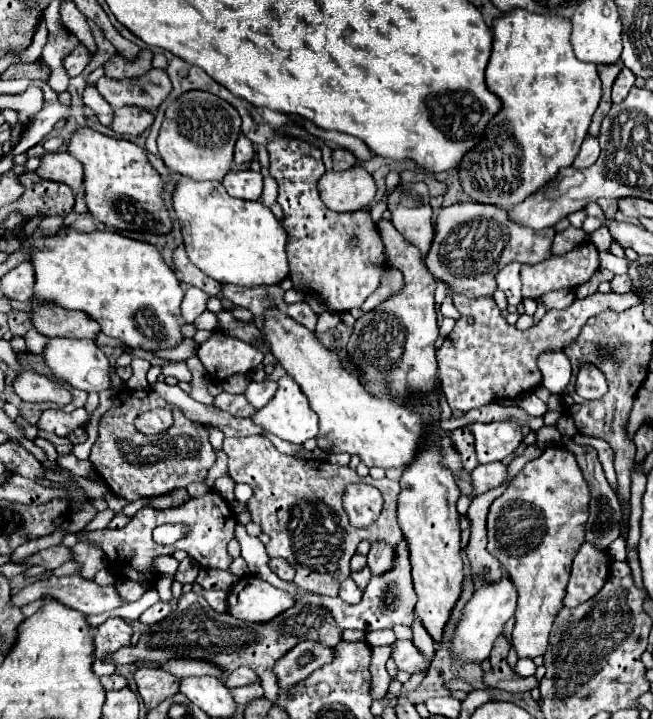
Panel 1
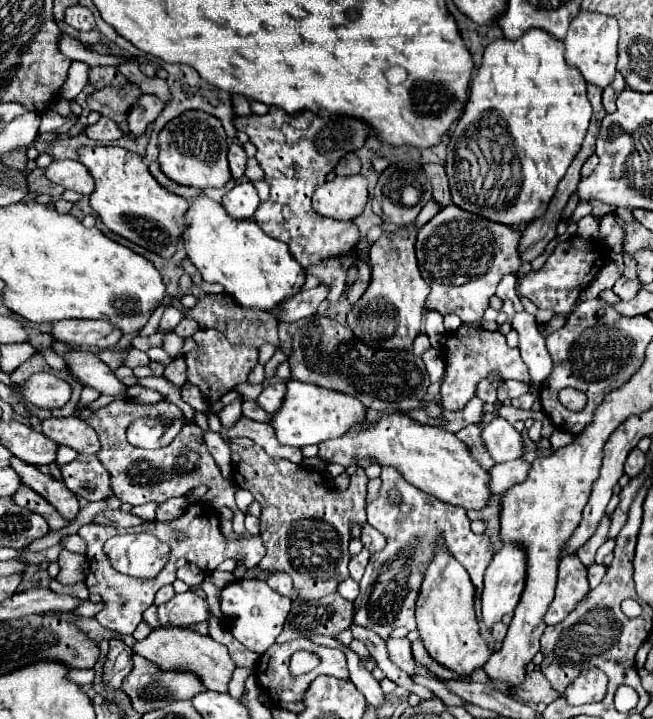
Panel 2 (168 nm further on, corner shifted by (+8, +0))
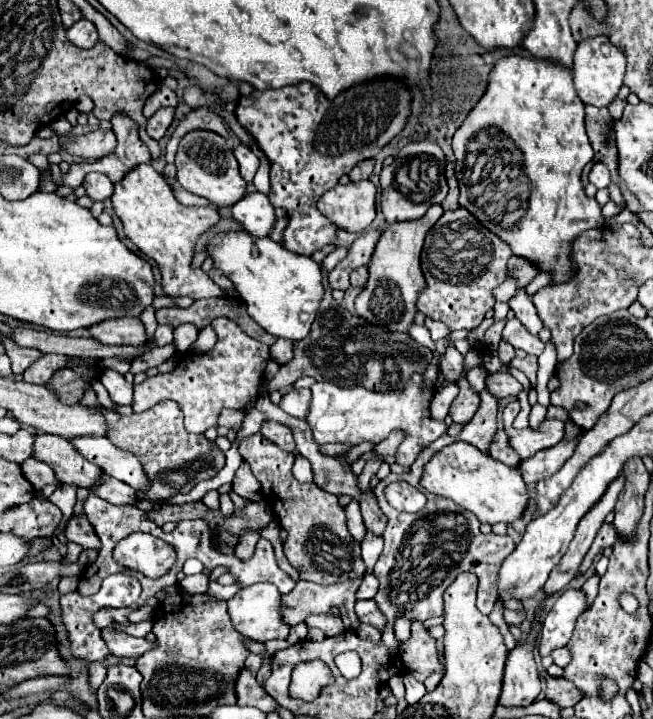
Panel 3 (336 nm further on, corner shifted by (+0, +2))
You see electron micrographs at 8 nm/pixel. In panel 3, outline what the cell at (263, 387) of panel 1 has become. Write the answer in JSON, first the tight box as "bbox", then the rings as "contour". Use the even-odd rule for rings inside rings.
{"bbox":[280,388,310,418],"contour":[[[292,388],[280,400],[282,410],[286,414],[290,414],[290,416],[296,416],[296,418],[306,418],[308,404],[310,404],[310,390],[296,390],[296,388]]]}

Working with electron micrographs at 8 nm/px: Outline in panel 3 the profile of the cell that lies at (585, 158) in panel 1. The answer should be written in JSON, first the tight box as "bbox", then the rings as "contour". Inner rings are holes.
{"bbox":[590,162,610,188],"contour":[[[596,162],[596,164],[592,166],[590,182],[592,182],[596,188],[608,188],[608,184],[610,184],[610,174],[608,174],[608,168],[606,168],[604,162]]]}

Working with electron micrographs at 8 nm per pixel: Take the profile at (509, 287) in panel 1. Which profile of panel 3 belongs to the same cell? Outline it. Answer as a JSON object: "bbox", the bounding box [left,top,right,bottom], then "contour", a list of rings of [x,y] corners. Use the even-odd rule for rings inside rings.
{"bbox":[508,288,542,334],"contour":[[[524,288],[516,290],[516,294],[510,298],[508,306],[514,310],[516,318],[518,318],[530,332],[534,332],[534,334],[540,332],[542,320],[540,320],[538,312],[536,312],[536,308],[534,308],[534,304],[532,304],[532,300],[530,300],[530,296],[526,294]]]}

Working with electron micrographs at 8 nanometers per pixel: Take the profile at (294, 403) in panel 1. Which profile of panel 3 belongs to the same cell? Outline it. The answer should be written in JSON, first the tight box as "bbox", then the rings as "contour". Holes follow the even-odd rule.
{"bbox":[306,374,446,466],"contour":[[[414,374],[410,384],[406,384],[406,388],[400,394],[366,392],[366,388],[338,388],[330,382],[314,382],[310,392],[312,400],[306,422],[318,446],[338,444],[346,440],[352,444],[372,440],[374,444],[378,444],[390,434],[390,430],[402,428],[406,432],[406,440],[400,444],[396,452],[396,462],[402,466],[410,466],[424,446],[432,444],[446,432],[444,422],[434,422],[430,418],[428,406],[432,396],[426,394],[422,388],[422,374]]]}

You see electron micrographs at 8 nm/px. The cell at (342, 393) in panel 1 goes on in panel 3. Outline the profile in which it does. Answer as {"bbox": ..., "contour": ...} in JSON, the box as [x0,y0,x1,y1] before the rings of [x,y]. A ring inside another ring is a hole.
{"bbox":[420,442,528,524],"contour":[[[452,442],[440,452],[436,452],[426,464],[420,478],[420,486],[436,496],[448,498],[458,506],[470,510],[478,516],[480,522],[496,524],[496,522],[512,522],[522,516],[528,494],[522,474],[516,468],[510,468],[492,456],[480,452],[476,446],[468,442]]]}

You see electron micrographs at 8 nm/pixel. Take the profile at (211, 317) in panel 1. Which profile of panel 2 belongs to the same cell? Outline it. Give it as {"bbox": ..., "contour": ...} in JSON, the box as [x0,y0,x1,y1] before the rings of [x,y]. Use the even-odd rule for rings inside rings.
{"bbox":[174,318,200,338],"contour":[[[184,318],[184,320],[174,328],[174,332],[176,332],[180,338],[190,338],[190,336],[194,336],[198,330],[200,330],[198,322],[194,322],[194,320],[190,320],[190,318]]]}

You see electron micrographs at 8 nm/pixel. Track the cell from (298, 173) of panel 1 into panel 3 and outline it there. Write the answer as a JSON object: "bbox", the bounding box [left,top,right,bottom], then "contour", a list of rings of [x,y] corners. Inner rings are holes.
{"bbox":[236,78,410,256],"contour":[[[390,78],[350,88],[340,96],[336,96],[332,102],[310,82],[302,82],[298,86],[286,86],[280,90],[264,90],[262,94],[260,90],[256,90],[250,98],[242,96],[238,100],[236,118],[240,126],[244,126],[254,136],[254,140],[270,160],[272,190],[268,198],[272,206],[284,208],[290,220],[284,230],[284,248],[296,254],[312,256],[316,250],[338,240],[336,236],[338,226],[334,226],[316,208],[318,198],[326,190],[334,188],[338,184],[338,178],[342,174],[348,174],[356,162],[364,158],[374,158],[404,128],[408,116],[410,116],[410,92],[402,82]]]}

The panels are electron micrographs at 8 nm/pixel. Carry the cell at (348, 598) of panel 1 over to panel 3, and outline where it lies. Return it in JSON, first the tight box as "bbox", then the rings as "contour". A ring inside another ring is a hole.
{"bbox":[356,574,378,600],"contour":[[[364,574],[362,584],[360,584],[356,596],[362,598],[362,600],[370,600],[370,598],[376,596],[376,590],[378,590],[378,580],[372,574]]]}

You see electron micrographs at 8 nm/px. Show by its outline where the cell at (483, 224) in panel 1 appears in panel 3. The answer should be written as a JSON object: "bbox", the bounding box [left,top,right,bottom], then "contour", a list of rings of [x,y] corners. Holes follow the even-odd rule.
{"bbox":[418,208,512,330],"contour":[[[466,208],[448,210],[430,228],[422,250],[422,272],[428,288],[418,296],[418,310],[446,324],[450,330],[476,328],[494,306],[492,290],[508,276],[512,248],[494,232],[484,228]]]}

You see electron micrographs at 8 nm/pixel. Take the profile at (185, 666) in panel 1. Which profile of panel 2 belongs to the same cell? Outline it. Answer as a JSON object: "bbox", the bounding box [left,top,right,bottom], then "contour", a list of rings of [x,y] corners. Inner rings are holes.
{"bbox":[132,628,236,692],"contour":[[[158,628],[152,630],[148,638],[142,642],[136,642],[132,648],[134,654],[144,656],[142,652],[150,652],[150,662],[158,664],[164,670],[188,670],[200,676],[204,686],[214,692],[228,692],[228,682],[232,680],[232,672],[236,668],[234,660],[228,654],[228,648],[214,642],[210,636],[194,634],[188,628]]]}

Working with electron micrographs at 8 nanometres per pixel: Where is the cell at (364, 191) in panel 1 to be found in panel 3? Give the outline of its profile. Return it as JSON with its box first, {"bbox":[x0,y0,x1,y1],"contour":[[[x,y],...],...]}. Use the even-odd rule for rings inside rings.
{"bbox":[318,180,376,232],"contour":[[[370,180],[336,184],[318,200],[318,210],[338,228],[360,232],[370,226],[376,216],[376,186]]]}

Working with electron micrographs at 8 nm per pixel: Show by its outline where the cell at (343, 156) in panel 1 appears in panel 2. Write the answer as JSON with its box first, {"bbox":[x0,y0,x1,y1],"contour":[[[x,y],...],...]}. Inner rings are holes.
{"bbox":[336,154,360,176],"contour":[[[346,154],[338,166],[336,166],[336,176],[352,176],[352,174],[358,174],[360,172],[360,160],[356,154]]]}

